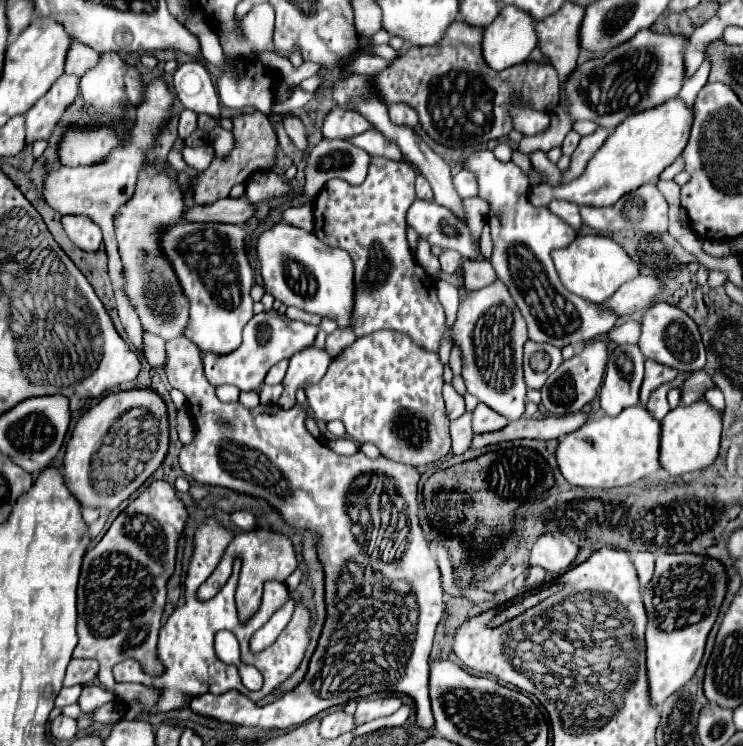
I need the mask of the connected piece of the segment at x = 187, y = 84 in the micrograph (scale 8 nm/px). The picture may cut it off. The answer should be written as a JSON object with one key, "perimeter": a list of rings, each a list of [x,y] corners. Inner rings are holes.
{"perimeter":[[[184,62],[174,72],[174,92],[184,108],[220,116],[220,102],[208,70],[202,62]]]}

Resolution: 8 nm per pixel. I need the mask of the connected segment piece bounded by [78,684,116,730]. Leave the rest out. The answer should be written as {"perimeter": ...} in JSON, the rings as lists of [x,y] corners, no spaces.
{"perimeter":[[[86,684],[82,688],[78,706],[80,706],[80,716],[78,716],[78,730],[86,730],[88,726],[92,726],[94,722],[94,712],[108,704],[108,702],[116,702],[116,694],[112,690],[106,690],[98,684]]]}

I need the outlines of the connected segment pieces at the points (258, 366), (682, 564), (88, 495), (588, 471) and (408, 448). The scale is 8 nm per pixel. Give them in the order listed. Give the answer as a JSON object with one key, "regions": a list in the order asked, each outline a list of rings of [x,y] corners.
{"regions":[[[[266,310],[262,314],[256,314],[250,324],[244,328],[242,344],[238,350],[226,354],[226,356],[216,356],[216,354],[206,354],[202,356],[204,362],[204,374],[208,382],[214,386],[220,384],[232,384],[238,386],[240,390],[258,390],[264,382],[266,372],[280,360],[292,358],[294,352],[304,350],[308,344],[314,342],[318,332],[318,326],[310,326],[304,322],[288,320],[282,314],[276,314],[276,310]]],[[[658,554],[654,576],[644,590],[644,608],[648,614],[646,666],[652,706],[660,706],[694,676],[724,594],[726,574],[720,562],[696,554]]],[[[154,388],[110,392],[78,420],[66,446],[62,474],[82,506],[114,510],[162,466],[168,446],[168,408]]],[[[632,406],[626,408],[618,416],[600,416],[600,418],[590,418],[584,422],[578,430],[566,434],[556,448],[556,462],[560,468],[560,474],[570,482],[572,486],[580,488],[618,488],[618,486],[628,486],[634,484],[646,476],[652,476],[660,472],[660,422],[652,418],[652,414],[642,408],[642,406]]],[[[380,330],[338,354],[324,378],[306,388],[306,398],[316,420],[342,420],[358,444],[372,442],[394,462],[426,466],[444,458],[452,442],[442,384],[442,362],[436,352],[420,348],[404,332]]]]}

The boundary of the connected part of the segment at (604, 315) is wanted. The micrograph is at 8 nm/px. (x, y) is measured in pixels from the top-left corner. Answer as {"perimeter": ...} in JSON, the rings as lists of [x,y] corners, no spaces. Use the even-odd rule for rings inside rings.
{"perimeter":[[[480,150],[466,158],[464,168],[476,174],[480,198],[490,204],[488,226],[494,242],[490,264],[498,278],[504,280],[522,312],[528,324],[528,336],[534,342],[548,342],[564,348],[568,344],[588,342],[606,334],[616,324],[618,316],[612,312],[600,312],[596,304],[568,292],[550,258],[554,248],[566,248],[576,238],[574,228],[548,208],[534,208],[528,202],[530,182],[514,162],[500,162],[490,150]]]}

